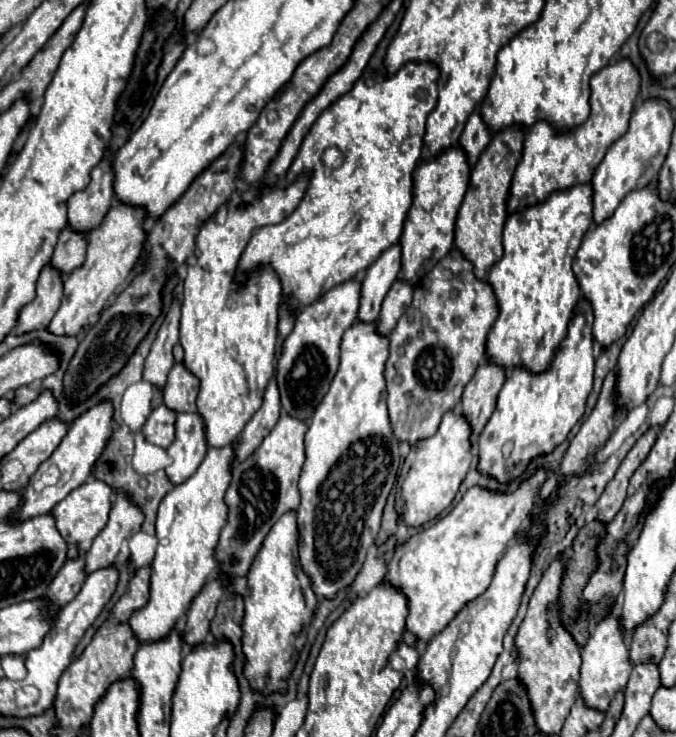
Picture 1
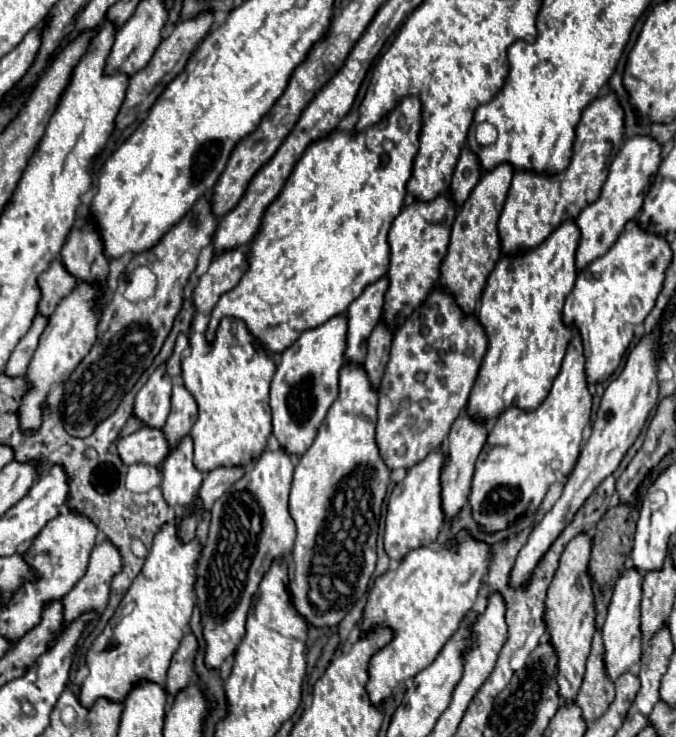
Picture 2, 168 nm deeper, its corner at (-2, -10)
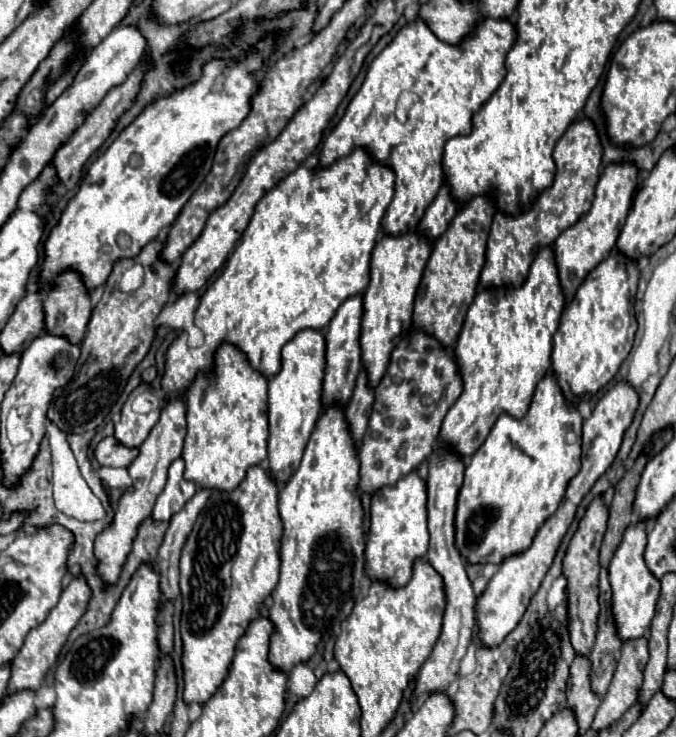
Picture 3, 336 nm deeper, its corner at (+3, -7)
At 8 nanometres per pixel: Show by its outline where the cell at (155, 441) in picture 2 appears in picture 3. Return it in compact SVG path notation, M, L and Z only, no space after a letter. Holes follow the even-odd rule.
M105 437L95 449L95 459L101 467L129 467L137 455L137 447L125 447L115 437Z

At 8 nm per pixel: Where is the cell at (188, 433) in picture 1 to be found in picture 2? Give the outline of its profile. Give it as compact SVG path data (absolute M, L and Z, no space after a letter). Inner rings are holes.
M186 436L180 440L178 448L162 462L160 488L166 498L166 504L170 508L188 506L194 500L202 478L204 474L196 470L192 462L192 438Z

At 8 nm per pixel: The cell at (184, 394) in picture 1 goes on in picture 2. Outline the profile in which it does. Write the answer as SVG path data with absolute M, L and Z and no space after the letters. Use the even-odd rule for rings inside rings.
M174 384L172 412L166 420L166 426L162 428L162 432L166 434L166 440L170 442L170 450L178 446L178 438L184 438L186 434L190 434L196 422L196 416L198 416L198 406L196 406L194 396L182 384Z

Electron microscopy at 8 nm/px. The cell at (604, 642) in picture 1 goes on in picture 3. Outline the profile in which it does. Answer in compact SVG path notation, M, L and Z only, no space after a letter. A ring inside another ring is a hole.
M637 523L631 525L625 535L623 541L619 545L619 549L615 551L611 565L609 565L609 583L611 583L611 609L613 609L613 621L617 627L617 637L625 643L629 639L641 639L653 619L655 613L655 603L657 603L657 595L659 595L659 581L653 579L653 575L649 575L649 569L645 567L643 561L643 551L645 551L645 523Z

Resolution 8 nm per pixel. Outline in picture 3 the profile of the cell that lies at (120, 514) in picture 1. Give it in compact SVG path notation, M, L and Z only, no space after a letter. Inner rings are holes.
M77 573L77 575L69 581L69 585L63 589L57 605L51 609L51 613L47 615L47 619L45 619L39 627L35 627L35 629L29 631L29 635L27 635L21 651L19 651L19 653L15 655L15 659L13 659L11 679L9 679L9 689L7 689L7 693L9 693L9 691L19 691L19 689L33 689L33 691L39 689L39 685L41 685L47 669L55 663L55 659L57 659L61 647L65 645L71 629L79 623L79 619L81 619L83 613L87 611L87 605L89 605L91 595L93 595L93 591L91 591L85 575L83 575L83 573Z

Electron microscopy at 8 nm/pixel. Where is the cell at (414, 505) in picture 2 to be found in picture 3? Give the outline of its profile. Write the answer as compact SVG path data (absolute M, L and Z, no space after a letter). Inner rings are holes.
M417 469L401 477L393 487L381 487L371 501L371 527L367 535L367 575L371 579L393 579L407 583L413 559L423 557L429 549L427 533L427 485Z

